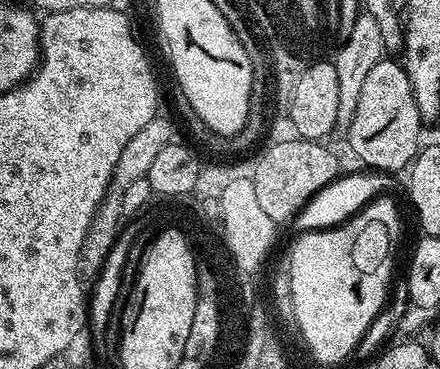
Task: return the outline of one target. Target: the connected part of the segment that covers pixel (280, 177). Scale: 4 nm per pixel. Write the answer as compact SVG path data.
M291 137L288 142L273 141L273 146L268 146L260 154L256 162L256 171L250 174L254 184L254 193L258 195L258 204L262 204L266 216L278 224L291 223L301 209L320 189L326 188L342 174L340 162L332 150L324 147L323 141L309 142L307 138Z

